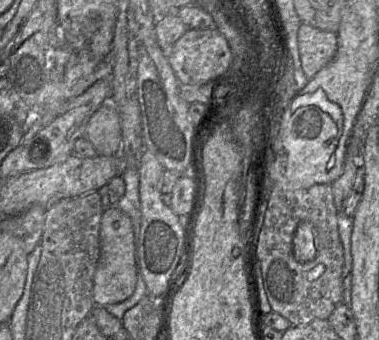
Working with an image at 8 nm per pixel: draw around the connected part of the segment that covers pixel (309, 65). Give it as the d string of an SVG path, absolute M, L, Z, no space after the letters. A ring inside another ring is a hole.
M301 23L297 40L301 66L308 80L313 78L336 55L338 37L334 32Z

